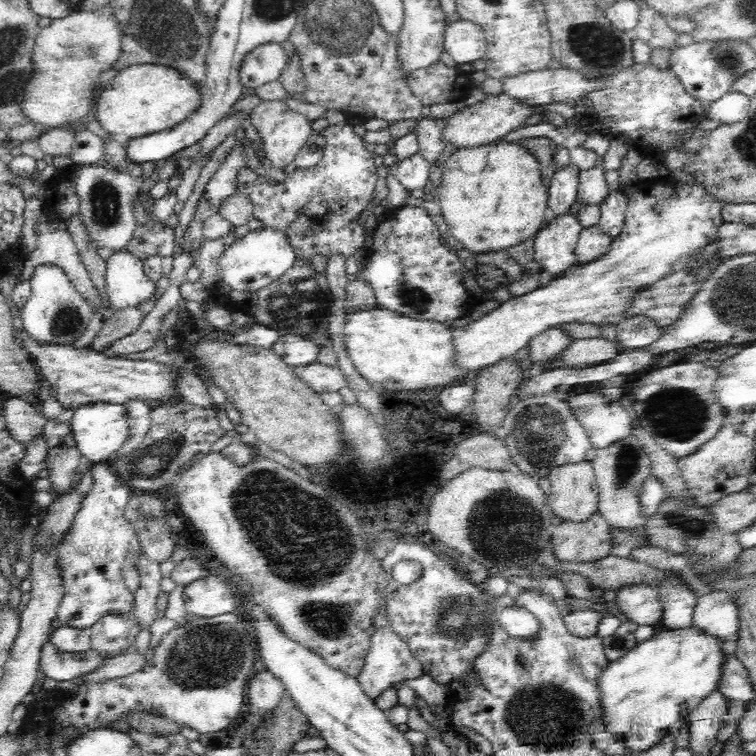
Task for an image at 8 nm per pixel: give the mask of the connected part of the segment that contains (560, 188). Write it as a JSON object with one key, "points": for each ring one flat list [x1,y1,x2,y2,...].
{"points":[[570,164,564,168,558,167,549,188,549,217,560,219,568,214,576,202,578,190,578,175,581,170]]}

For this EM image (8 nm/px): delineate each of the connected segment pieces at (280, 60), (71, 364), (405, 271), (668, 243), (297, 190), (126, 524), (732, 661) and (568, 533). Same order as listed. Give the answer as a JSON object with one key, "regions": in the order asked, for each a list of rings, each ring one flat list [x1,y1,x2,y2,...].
{"regions":[[[276,43,262,44,248,52,239,72,246,91,250,92,258,86,279,80,287,66,288,57,284,47]],[[15,330,16,337,24,341,26,349,33,356,38,371,50,382,52,396,66,410,76,410,80,406,96,404,124,404,127,400,146,399,153,404,165,403,178,396,173,386,172,366,153,360,128,360,128,358,108,358,87,347,39,346,32,342,24,330]],[[405,205,388,211,373,237,372,246,367,249,368,265,362,277,368,289,374,292,378,309,447,327,456,318,468,315,465,305,471,294,464,287,459,256,440,244,442,229,423,206]],[[681,177,676,178,676,180,664,179,663,181,653,181,652,186,647,191,642,191,640,189,633,188,631,193,628,193,628,204,624,217,624,226,622,232,619,236,613,238,610,251,608,255,605,255,600,260,596,260,594,263,588,265,579,265,573,267,568,273,564,274,562,278,554,278,550,283,545,287,539,287,529,294,511,298,509,301,501,304,500,307,492,312,486,313,482,318,474,320,465,326,458,327,452,330,452,341,454,341,454,347,456,347,456,356,457,364,463,366,463,368,468,368,470,371,473,371,475,374,480,370,490,366,492,364,497,364,500,360,505,360,506,358,512,357,520,348,528,345,530,340,534,338,537,334,544,332,547,328,556,327,557,324,567,323,567,322,585,322,590,324,601,324,601,323,610,323,616,324,621,318,621,312,625,309,630,300,636,296,636,292,642,288,642,286,648,286,652,282,656,282,660,277,663,277,666,273,678,272,681,268,686,268,688,260,694,256,694,254,699,250,707,246,714,241,717,241,717,232,719,226,723,224,722,218,720,216,720,202,713,194,708,194,705,190,699,185,698,182,690,186,689,184,684,184,681,180]],[[347,122,328,125,322,133,326,139,322,158,310,168,296,169,285,175,282,182,273,180,271,177,264,178,247,165,240,167,235,176,236,192,243,194,252,203,253,218,262,224,261,228,266,231,284,233,296,255,295,261,304,261,313,267,317,257,322,257,327,264,329,259,339,255,348,261,348,258,352,258,358,250,366,249,364,236,367,229,362,224,360,216,368,208,368,204,374,200,374,188,378,178,376,173,378,165,374,160,376,155,366,149,366,141,354,132,352,125]],[[111,462,93,464,90,474,92,474,92,488,84,497,81,512,72,522,71,528,64,535,62,544,56,550,62,563,62,575,64,575,64,598,58,606,58,622,61,626,79,629,94,626,102,617,110,613,123,613,132,608,135,596,125,585,122,569,124,563,134,563,140,548,136,529,125,517,127,502,135,490,116,475,112,470]],[[723,648,723,663,717,682,717,689,730,700,750,703,754,701,755,690,744,663,738,659,733,648]],[[596,512,585,522,557,522,552,536,554,556,559,562,588,564,610,555,612,526]]]}

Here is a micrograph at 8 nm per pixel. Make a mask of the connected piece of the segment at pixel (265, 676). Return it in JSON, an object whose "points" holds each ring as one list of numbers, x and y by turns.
{"points":[[268,671,256,672,247,680,246,696,250,705,257,706,260,713,272,712,283,698,283,684]]}

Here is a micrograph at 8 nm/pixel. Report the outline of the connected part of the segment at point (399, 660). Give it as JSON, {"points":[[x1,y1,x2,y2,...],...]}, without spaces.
{"points":[[384,609,380,610,380,614,374,618,372,626,374,628,372,646,370,646,368,656,366,656,366,664,364,664,357,681,368,699,376,704,382,696,382,692,392,688,395,682,418,678,422,676,423,671,420,663,413,658,405,642,397,634,394,634,394,631,389,627]]}

